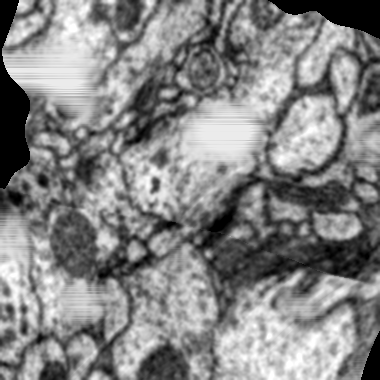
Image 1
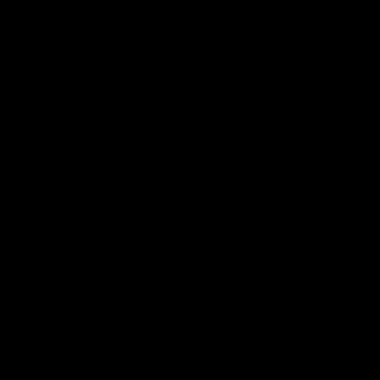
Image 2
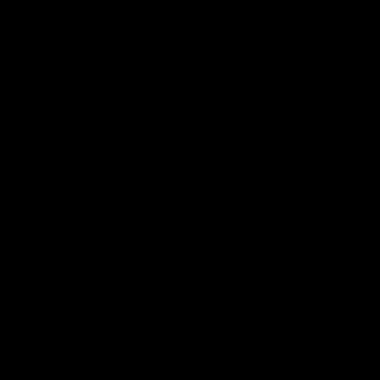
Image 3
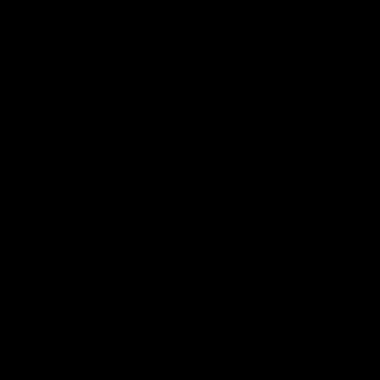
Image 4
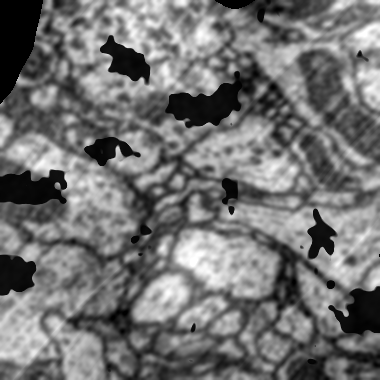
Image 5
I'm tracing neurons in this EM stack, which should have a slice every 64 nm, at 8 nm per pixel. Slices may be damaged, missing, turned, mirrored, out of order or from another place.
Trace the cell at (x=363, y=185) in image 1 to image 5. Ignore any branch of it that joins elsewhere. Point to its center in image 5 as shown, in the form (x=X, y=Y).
(x=201, y=313)

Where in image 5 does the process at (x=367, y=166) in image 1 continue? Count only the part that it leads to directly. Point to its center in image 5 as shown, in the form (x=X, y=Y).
(x=233, y=321)

